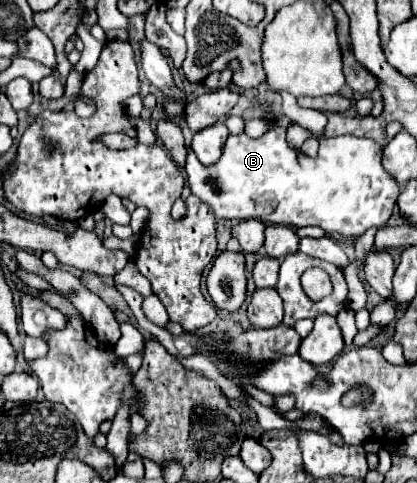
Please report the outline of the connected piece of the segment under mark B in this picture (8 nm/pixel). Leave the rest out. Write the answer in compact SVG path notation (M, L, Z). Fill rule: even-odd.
M273 127L257 139L241 135L229 135L223 148L223 155L213 165L201 165L195 153L187 147L185 157L185 173L187 183L193 195L213 207L219 219L259 219L271 225L289 225L289 227L305 227L317 225L327 233L361 237L371 227L385 227L391 219L395 201L399 197L399 183L391 173L387 173L381 165L383 147L367 137L327 137L321 141L315 157L309 157L297 149L291 149L285 141L285 127Z

